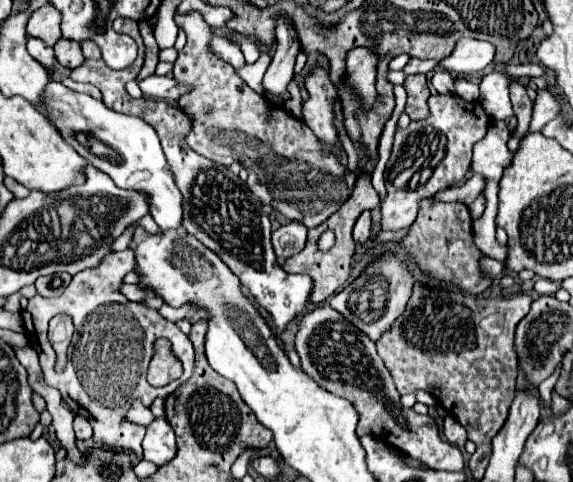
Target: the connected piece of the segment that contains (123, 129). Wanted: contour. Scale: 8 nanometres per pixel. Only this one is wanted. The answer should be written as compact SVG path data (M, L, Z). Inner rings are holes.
M57 81L47 83L41 95L41 107L47 119L61 133L61 137L69 145L73 145L73 149L79 155L83 155L83 159L87 159L99 171L107 173L117 187L139 191L147 197L149 215L155 219L155 223L163 231L181 227L181 193L171 171L167 169L167 159L163 155L159 137L149 123L145 123L139 117L115 113L109 107L105 107L103 101L93 99L85 93L71 91L63 83L57 83ZM95 141L107 145L109 149L105 149L103 155L93 153L91 143Z

